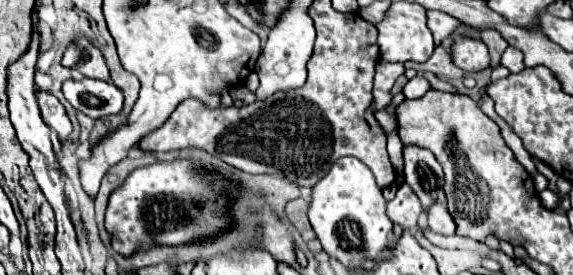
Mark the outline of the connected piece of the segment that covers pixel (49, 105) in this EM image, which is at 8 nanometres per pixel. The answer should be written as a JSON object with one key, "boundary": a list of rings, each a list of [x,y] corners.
{"boundary":[[[37,90],[37,98],[39,98],[41,116],[47,122],[47,126],[53,128],[59,138],[67,138],[71,134],[71,122],[67,118],[63,106],[59,104],[59,100],[55,96],[51,96],[49,92],[41,92],[41,90]]]}

